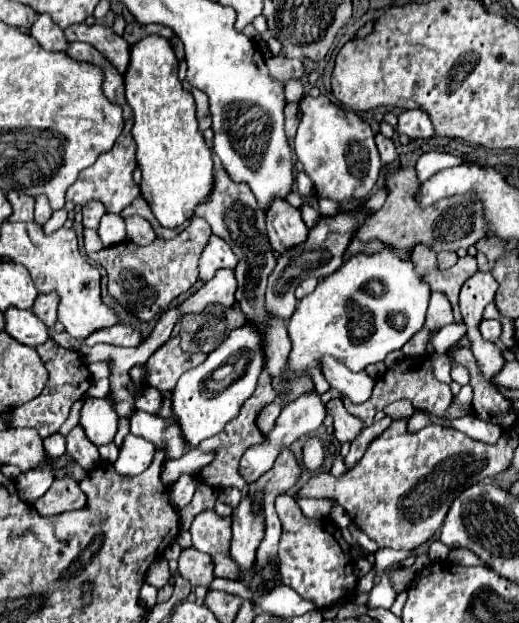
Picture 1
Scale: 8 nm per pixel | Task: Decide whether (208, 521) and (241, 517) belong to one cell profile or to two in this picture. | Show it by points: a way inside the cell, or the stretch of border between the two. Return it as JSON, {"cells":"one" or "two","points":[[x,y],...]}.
{"cells":"two","points":[[231,517],[232,537],[229,551],[231,559],[238,565],[239,571],[241,571],[241,573],[246,573],[247,571],[250,571],[252,569]]}

